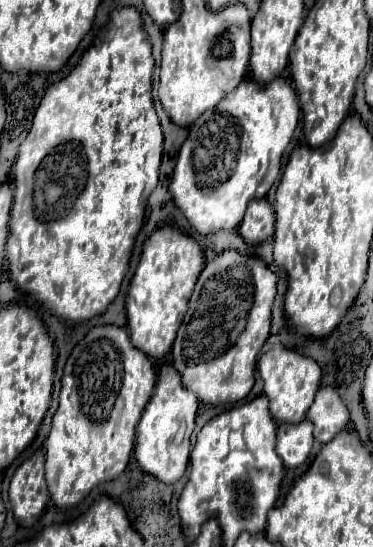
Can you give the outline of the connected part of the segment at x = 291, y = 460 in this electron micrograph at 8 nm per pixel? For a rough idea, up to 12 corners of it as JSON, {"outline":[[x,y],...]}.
{"outline":[[278,424],[276,452],[286,468],[312,450],[312,426]]}

